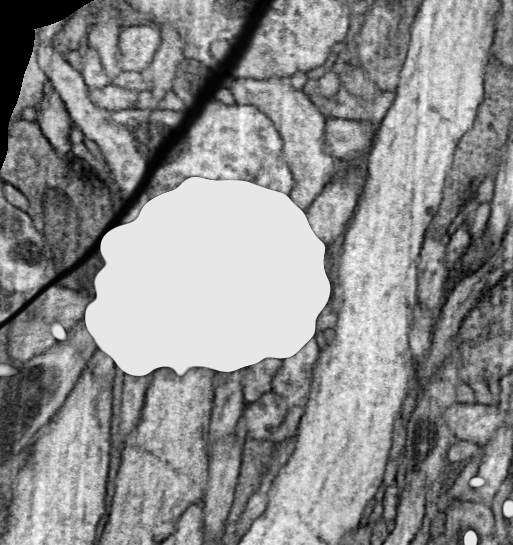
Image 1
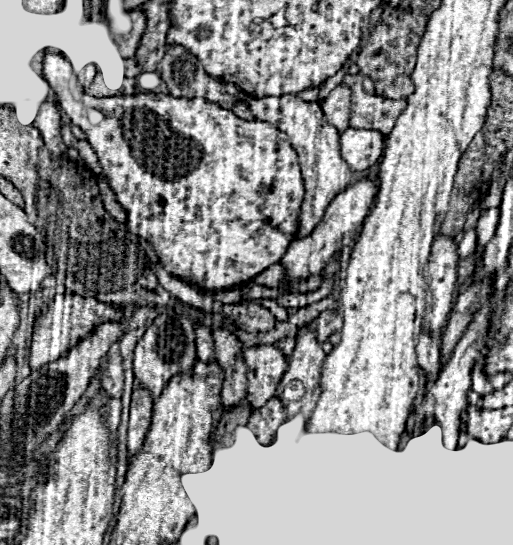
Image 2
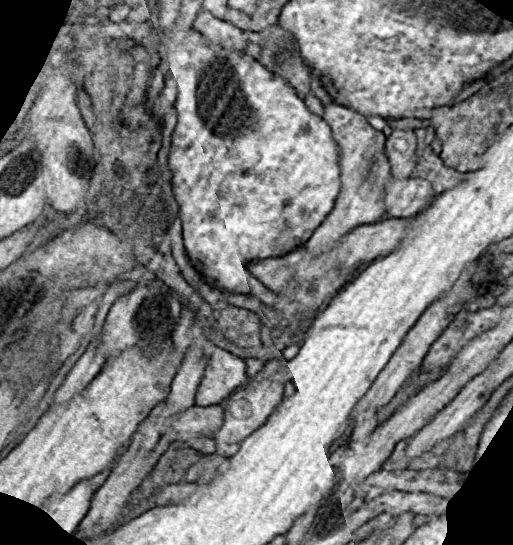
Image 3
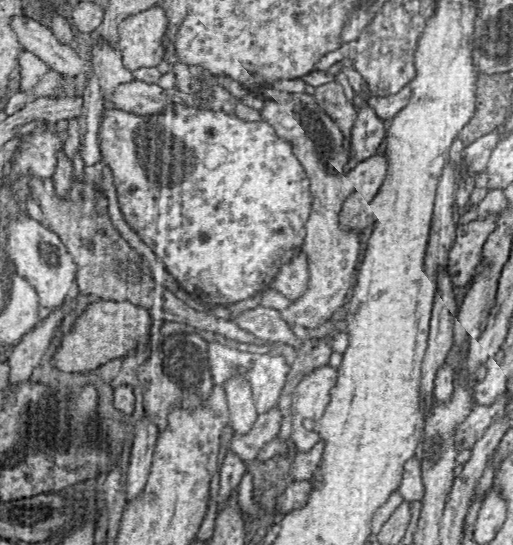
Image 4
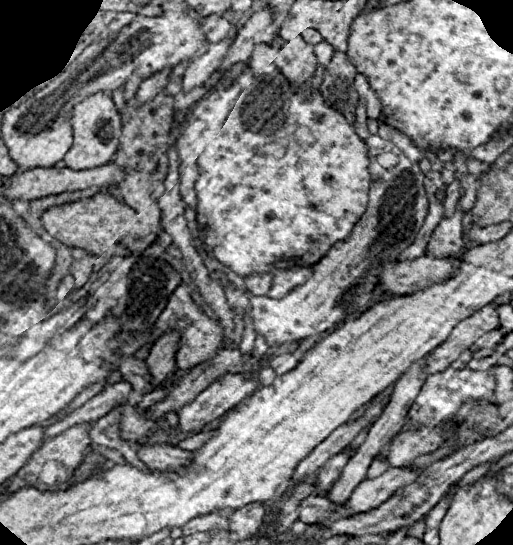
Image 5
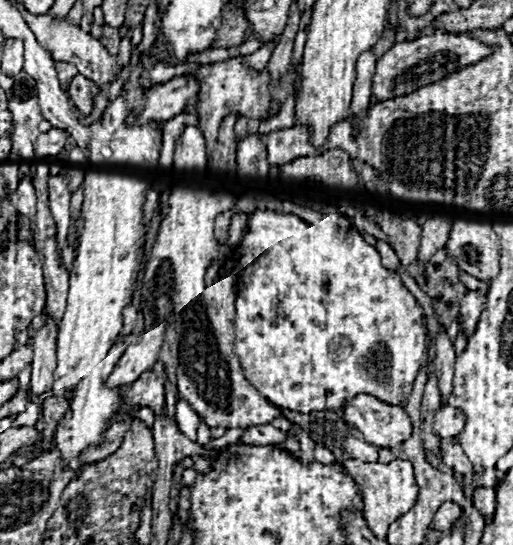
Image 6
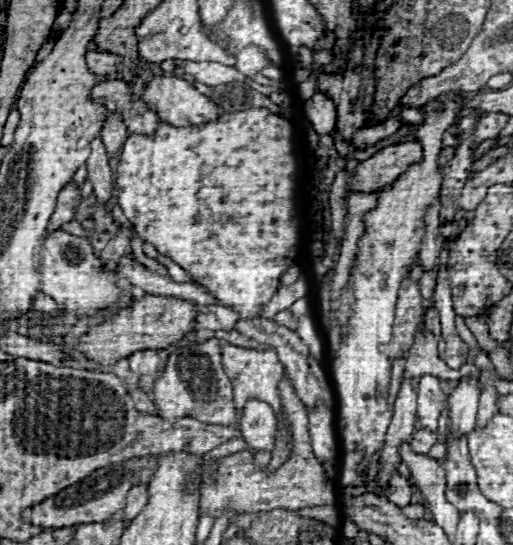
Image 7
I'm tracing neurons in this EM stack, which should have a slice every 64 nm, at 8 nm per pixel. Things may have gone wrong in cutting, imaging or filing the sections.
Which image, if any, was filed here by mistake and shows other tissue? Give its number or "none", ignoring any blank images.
none

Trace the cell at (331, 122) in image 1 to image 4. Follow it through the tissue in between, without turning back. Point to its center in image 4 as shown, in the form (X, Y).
(367, 133)

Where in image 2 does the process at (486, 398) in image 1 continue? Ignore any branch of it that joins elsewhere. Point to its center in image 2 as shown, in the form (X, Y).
(481, 385)

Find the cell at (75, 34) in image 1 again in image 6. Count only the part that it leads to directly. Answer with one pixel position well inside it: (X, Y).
(447, 512)

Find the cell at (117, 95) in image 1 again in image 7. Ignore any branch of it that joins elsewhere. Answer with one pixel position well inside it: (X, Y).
(172, 97)

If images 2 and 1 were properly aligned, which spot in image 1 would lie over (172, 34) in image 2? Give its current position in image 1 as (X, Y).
(191, 51)

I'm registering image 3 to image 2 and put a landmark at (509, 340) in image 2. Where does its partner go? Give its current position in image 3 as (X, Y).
(443, 435)

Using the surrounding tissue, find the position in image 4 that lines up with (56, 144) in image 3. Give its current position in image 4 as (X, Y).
(15, 249)

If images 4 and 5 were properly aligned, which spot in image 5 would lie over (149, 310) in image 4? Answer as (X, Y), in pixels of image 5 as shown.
(158, 214)

